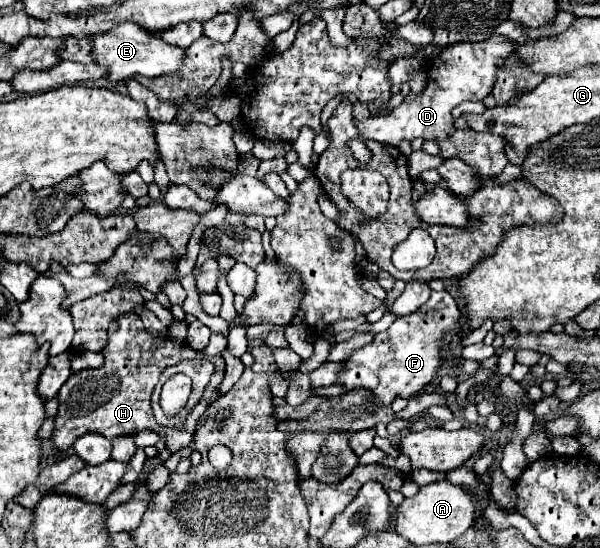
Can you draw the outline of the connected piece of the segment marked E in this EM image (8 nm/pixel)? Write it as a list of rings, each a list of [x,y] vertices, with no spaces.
[[[131,21],[115,23],[113,29],[103,31],[103,33],[93,33],[93,35],[89,35],[89,39],[91,39],[93,63],[107,67],[107,79],[113,85],[125,81],[133,75],[159,77],[165,73],[173,73],[173,71],[177,71],[177,67],[181,67],[183,57],[185,57],[185,49],[165,43],[157,35],[151,35],[149,31],[137,27]]]

